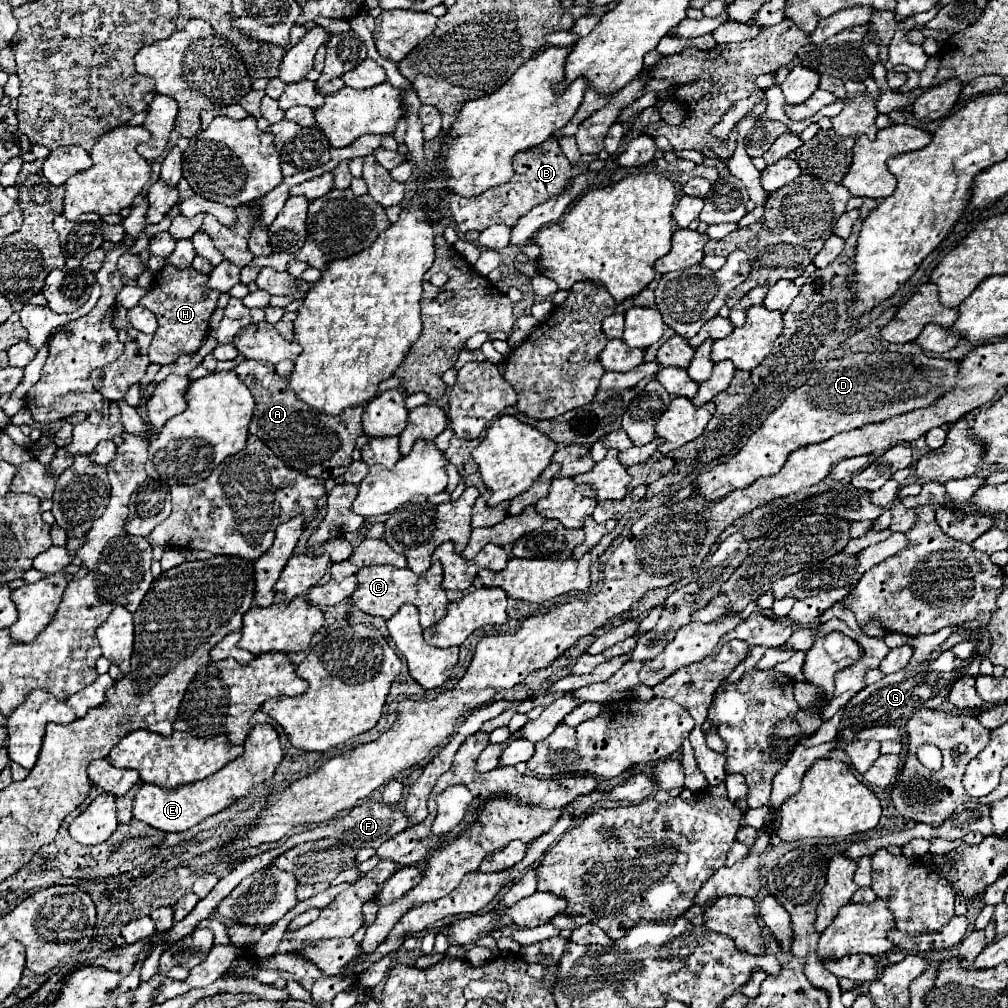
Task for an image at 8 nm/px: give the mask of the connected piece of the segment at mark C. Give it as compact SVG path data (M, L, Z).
M440 561L432 563L432 567L424 575L416 575L410 569L398 569L392 565L372 565L372 567L362 567L356 573L356 577L358 577L358 589L354 591L352 601L360 611L368 615L390 619L402 605L410 603L418 607L424 629L438 623L446 615L448 599L446 599L446 591L440 585L442 583Z

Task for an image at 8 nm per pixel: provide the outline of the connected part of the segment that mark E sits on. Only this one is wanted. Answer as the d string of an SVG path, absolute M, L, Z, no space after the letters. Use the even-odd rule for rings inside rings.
M256 725L248 739L244 741L244 755L216 771L214 775L194 781L188 785L180 785L176 789L162 789L158 785L148 785L144 783L136 797L134 797L134 817L138 821L148 823L154 829L166 831L166 833L176 833L176 831L186 831L206 817L226 809L232 801L240 799L246 795L246 791L266 779L270 779L276 771L276 767L282 761L282 749L278 741L278 733L272 725Z

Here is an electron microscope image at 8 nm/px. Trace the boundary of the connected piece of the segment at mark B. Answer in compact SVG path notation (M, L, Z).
M546 139L540 147L534 147L532 151L524 151L524 155L516 155L516 175L508 183L500 187L492 187L484 195L478 195L476 199L466 199L466 197L458 197L450 193L448 209L452 211L452 217L460 233L466 233L472 229L484 231L486 227L496 223L506 223L508 227L514 227L520 215L526 215L532 207L564 191L570 179L570 171L572 171L572 165L564 157L558 141Z

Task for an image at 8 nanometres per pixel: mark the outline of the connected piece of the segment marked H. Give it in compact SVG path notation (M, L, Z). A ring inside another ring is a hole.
M166 265L148 293L140 299L140 305L150 309L158 319L158 331L154 333L154 339L150 343L148 355L150 363L158 365L170 365L180 355L194 355L202 343L208 337L208 321L212 311L216 309L216 301L220 297L220 291L214 291L208 287L208 275L196 271L194 267L188 269L176 269L174 265Z

